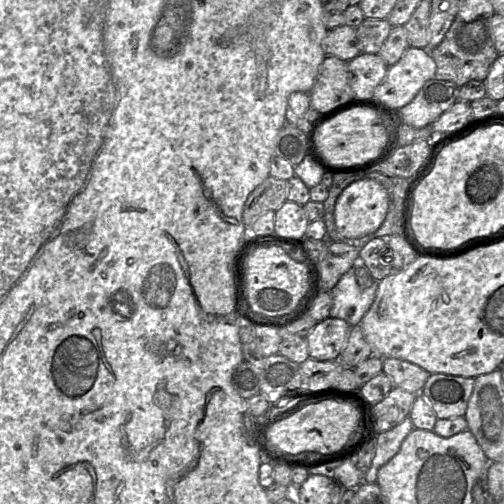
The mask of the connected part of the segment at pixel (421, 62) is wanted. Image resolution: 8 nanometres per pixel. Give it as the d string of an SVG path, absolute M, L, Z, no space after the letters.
M408 47L401 58L388 67L374 95L367 97L385 110L394 111L407 105L424 83L434 78L436 64L428 49Z

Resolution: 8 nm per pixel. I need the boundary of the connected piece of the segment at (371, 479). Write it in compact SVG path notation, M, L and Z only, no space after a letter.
M408 416L395 427L378 434L375 454L371 466L363 476L363 482L376 483L379 468L396 455L413 428L412 420Z

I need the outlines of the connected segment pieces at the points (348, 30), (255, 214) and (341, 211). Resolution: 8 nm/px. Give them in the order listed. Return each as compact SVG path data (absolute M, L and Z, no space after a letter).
M346 24L329 29L323 39L325 55L336 56L344 61L350 61L360 54L356 28Z
M268 176L248 196L243 210L243 222L250 227L266 211L276 211L287 200L287 180Z
M361 179L348 185L339 195L334 221L339 234L355 240L374 233L388 211L387 190L379 181Z

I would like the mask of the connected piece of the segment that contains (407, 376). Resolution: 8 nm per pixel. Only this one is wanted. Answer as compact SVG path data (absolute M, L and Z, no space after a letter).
M383 358L383 372L389 376L393 386L414 394L420 394L430 373L409 361Z

